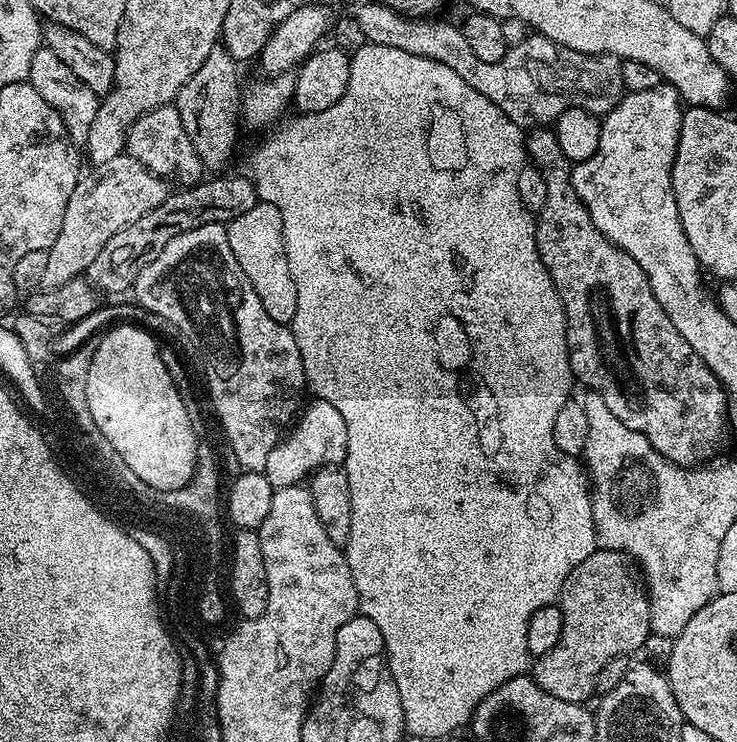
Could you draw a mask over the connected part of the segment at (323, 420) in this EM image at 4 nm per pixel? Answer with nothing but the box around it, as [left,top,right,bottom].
[263,399,346,488]

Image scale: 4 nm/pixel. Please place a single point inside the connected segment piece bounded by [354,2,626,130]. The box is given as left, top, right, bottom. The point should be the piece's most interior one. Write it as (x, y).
(536, 81)

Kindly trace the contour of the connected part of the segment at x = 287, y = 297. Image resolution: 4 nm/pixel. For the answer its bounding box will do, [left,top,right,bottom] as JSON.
[226,202,298,325]

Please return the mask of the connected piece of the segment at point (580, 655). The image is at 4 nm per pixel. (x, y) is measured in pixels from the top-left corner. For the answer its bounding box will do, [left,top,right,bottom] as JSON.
[530,548,652,705]

